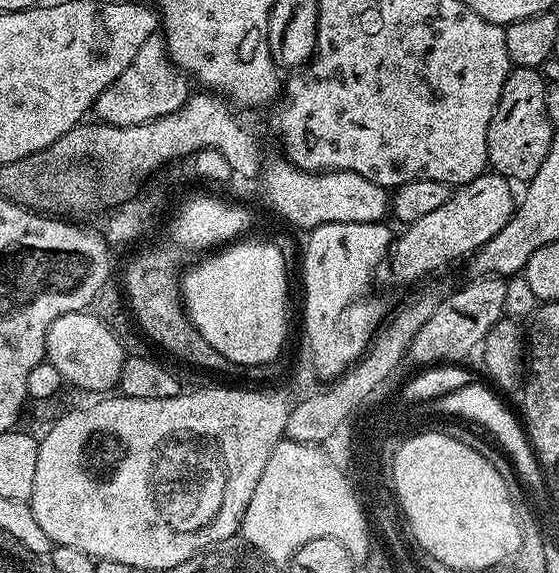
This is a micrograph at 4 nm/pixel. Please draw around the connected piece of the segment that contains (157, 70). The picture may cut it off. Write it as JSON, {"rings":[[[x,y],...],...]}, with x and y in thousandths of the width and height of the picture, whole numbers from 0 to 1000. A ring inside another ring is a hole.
{"rings":[[[281,61],[261,68],[254,82],[247,82],[247,96],[175,166],[168,185],[168,197],[174,197],[177,209],[190,218],[209,218],[211,222],[233,222],[252,218],[263,211],[274,211],[284,204],[304,201],[318,194],[340,168],[340,136],[327,120],[320,120],[301,96],[301,77],[293,73],[292,63]]]}

